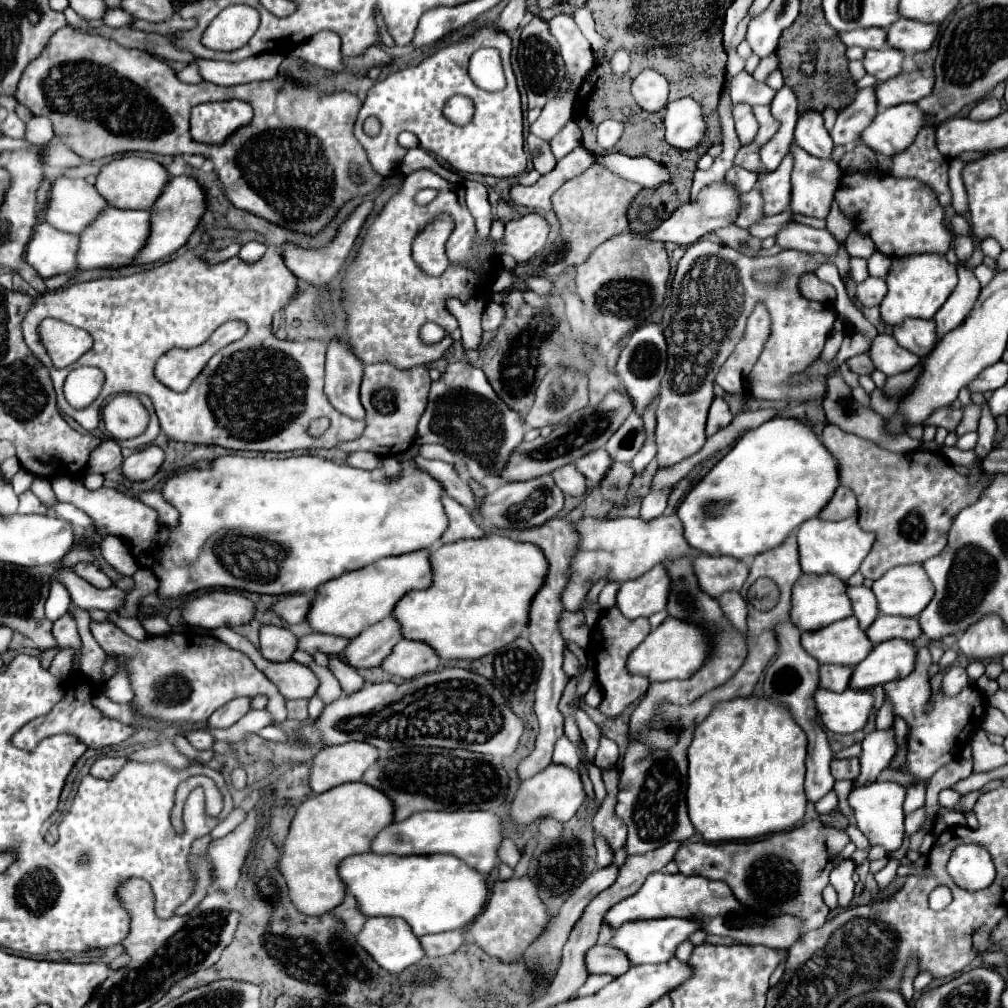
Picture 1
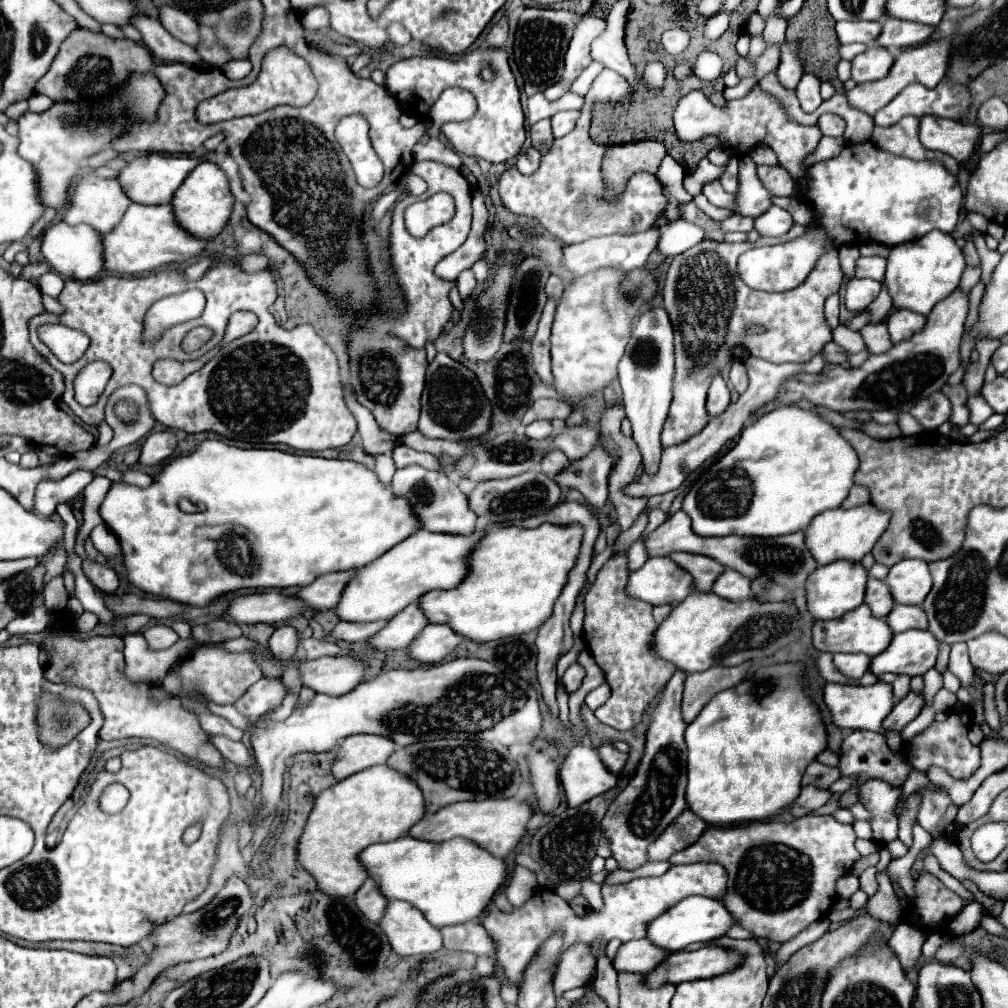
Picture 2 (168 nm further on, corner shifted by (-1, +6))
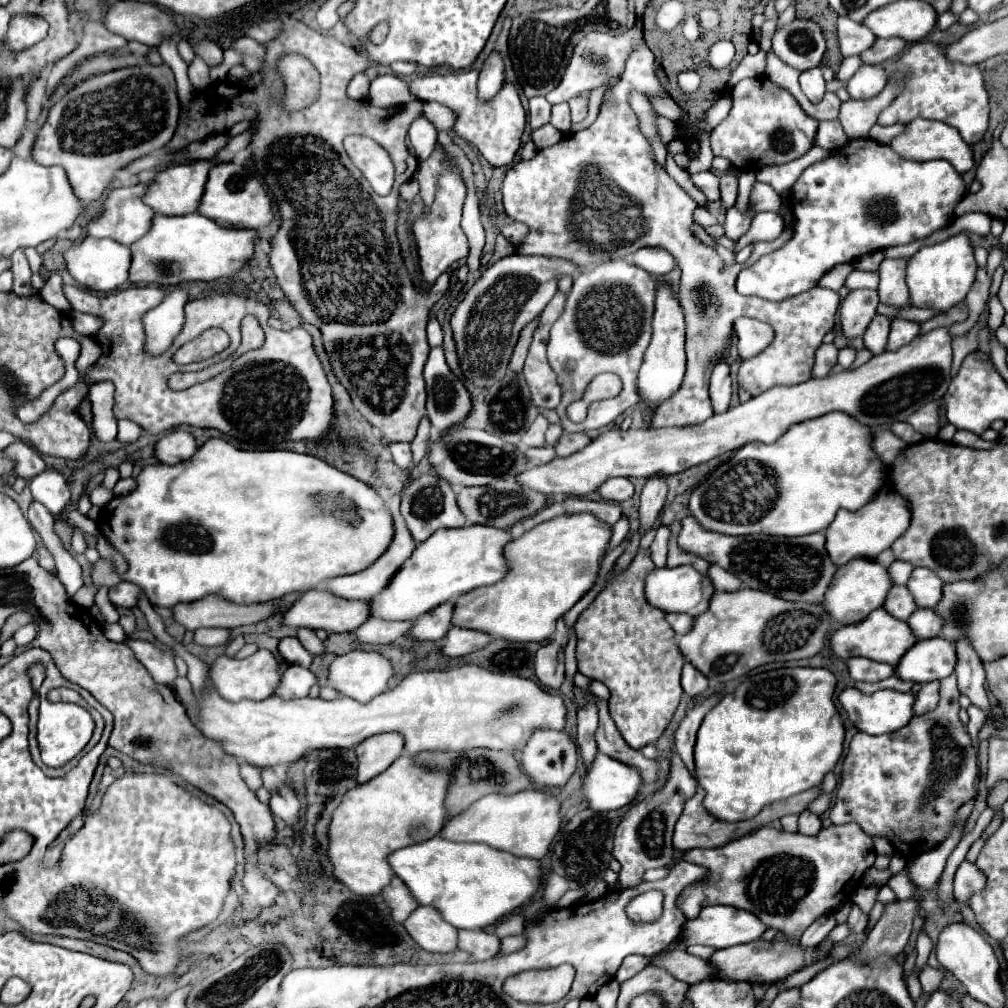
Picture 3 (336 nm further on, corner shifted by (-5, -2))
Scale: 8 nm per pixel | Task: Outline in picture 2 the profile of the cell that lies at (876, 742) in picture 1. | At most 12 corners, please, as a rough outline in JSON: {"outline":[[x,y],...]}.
{"outline":[[909,692],[887,716],[885,728],[901,732],[921,712],[925,698]]}

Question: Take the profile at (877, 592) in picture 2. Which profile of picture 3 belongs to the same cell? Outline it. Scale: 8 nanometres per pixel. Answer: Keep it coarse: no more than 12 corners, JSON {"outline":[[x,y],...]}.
{"outline":[[905,586],[889,590],[883,608],[907,620],[917,606]]}

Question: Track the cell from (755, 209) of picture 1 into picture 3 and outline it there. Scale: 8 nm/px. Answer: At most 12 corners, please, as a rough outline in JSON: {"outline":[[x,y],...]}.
{"outline":[[713,172],[691,176],[709,202],[719,200],[719,180]]}

